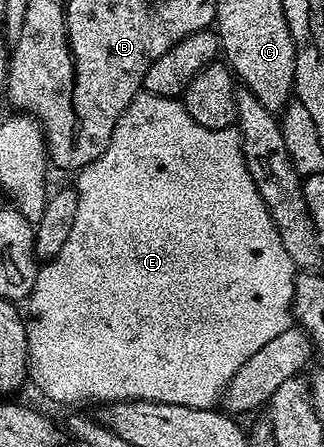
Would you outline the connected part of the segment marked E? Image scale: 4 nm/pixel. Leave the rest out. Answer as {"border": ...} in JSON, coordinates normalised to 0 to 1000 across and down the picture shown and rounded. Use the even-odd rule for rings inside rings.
{"border":[[[435,204],[361,266],[336,329],[324,329],[296,360],[241,380],[235,396],[244,398],[225,405],[238,427],[238,490],[225,490],[225,517],[213,517],[213,537],[170,577],[117,595],[102,651],[77,673],[90,852],[151,895],[231,906],[219,911],[256,911],[265,897],[494,897],[645,915],[685,890],[691,870],[719,839],[744,830],[756,803],[806,785],[830,758],[855,758],[873,738],[901,734],[917,604],[781,409],[781,391],[769,391],[738,311],[738,291],[725,284],[620,284],[620,275],[571,248],[562,224]]]}

